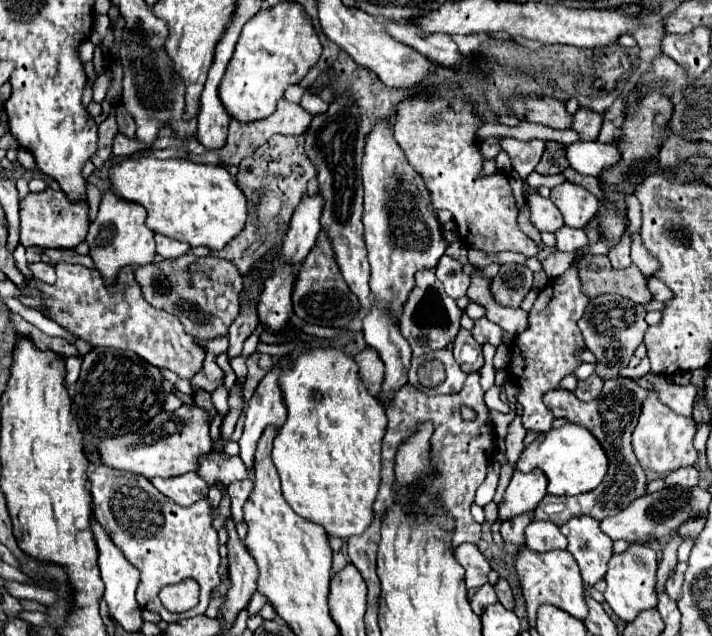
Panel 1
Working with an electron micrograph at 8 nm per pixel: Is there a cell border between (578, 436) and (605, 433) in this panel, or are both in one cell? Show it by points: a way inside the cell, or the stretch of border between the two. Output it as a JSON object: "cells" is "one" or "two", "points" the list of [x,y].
{"cells":"two","points":[[593,490],[605,479],[608,472],[609,459],[606,457],[606,452],[602,449],[601,443],[589,429],[569,422]]}

